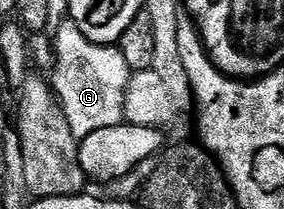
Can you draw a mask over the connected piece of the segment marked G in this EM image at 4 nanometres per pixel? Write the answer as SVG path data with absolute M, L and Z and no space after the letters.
M70 18L56 25L55 68L51 86L77 140L122 123L124 94L131 71L117 46L101 46L89 41Z

